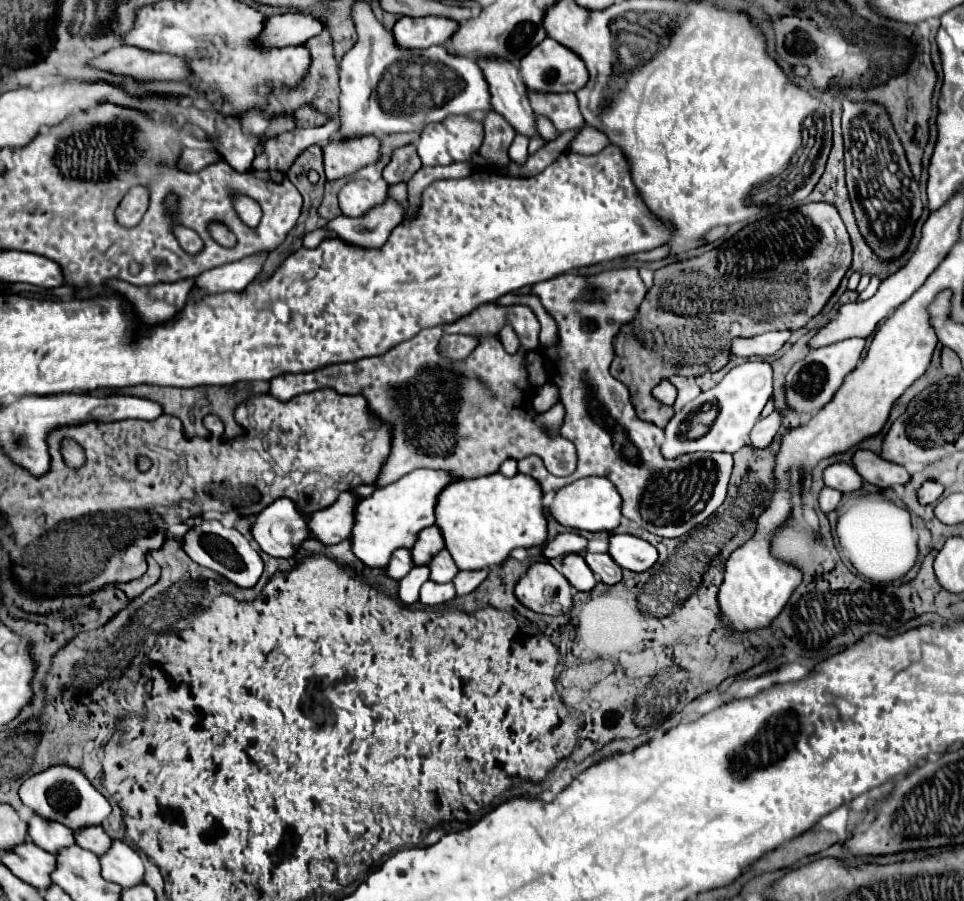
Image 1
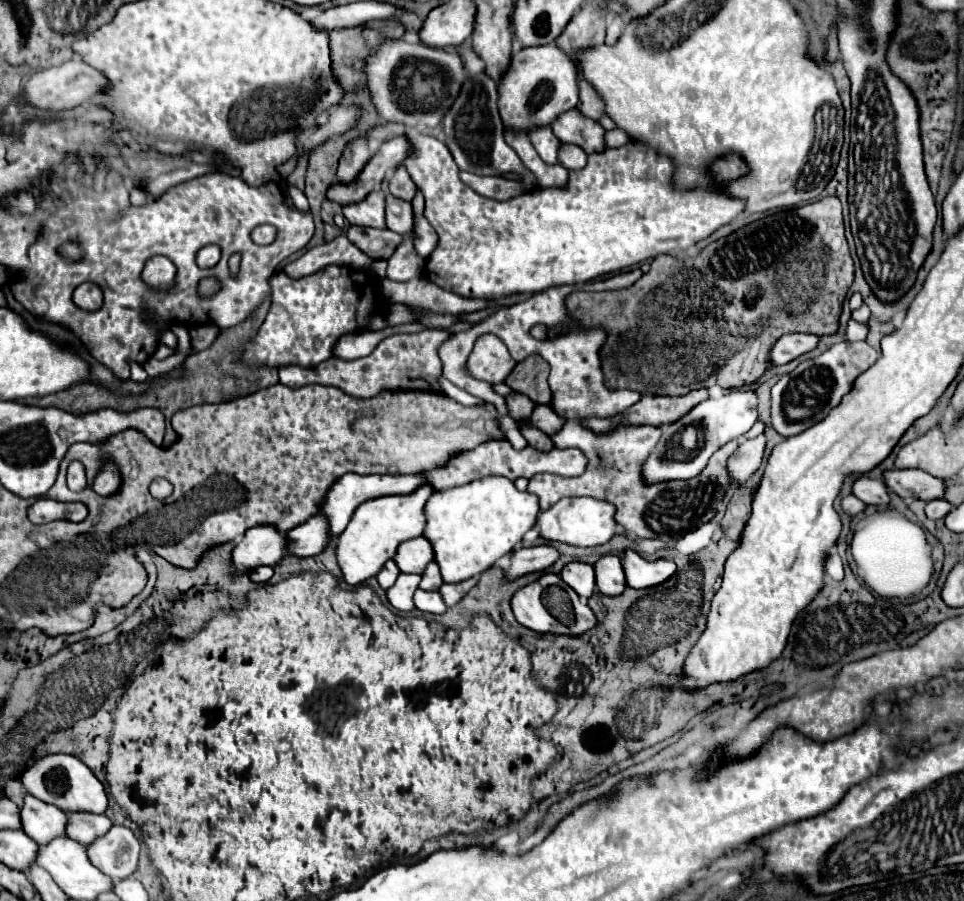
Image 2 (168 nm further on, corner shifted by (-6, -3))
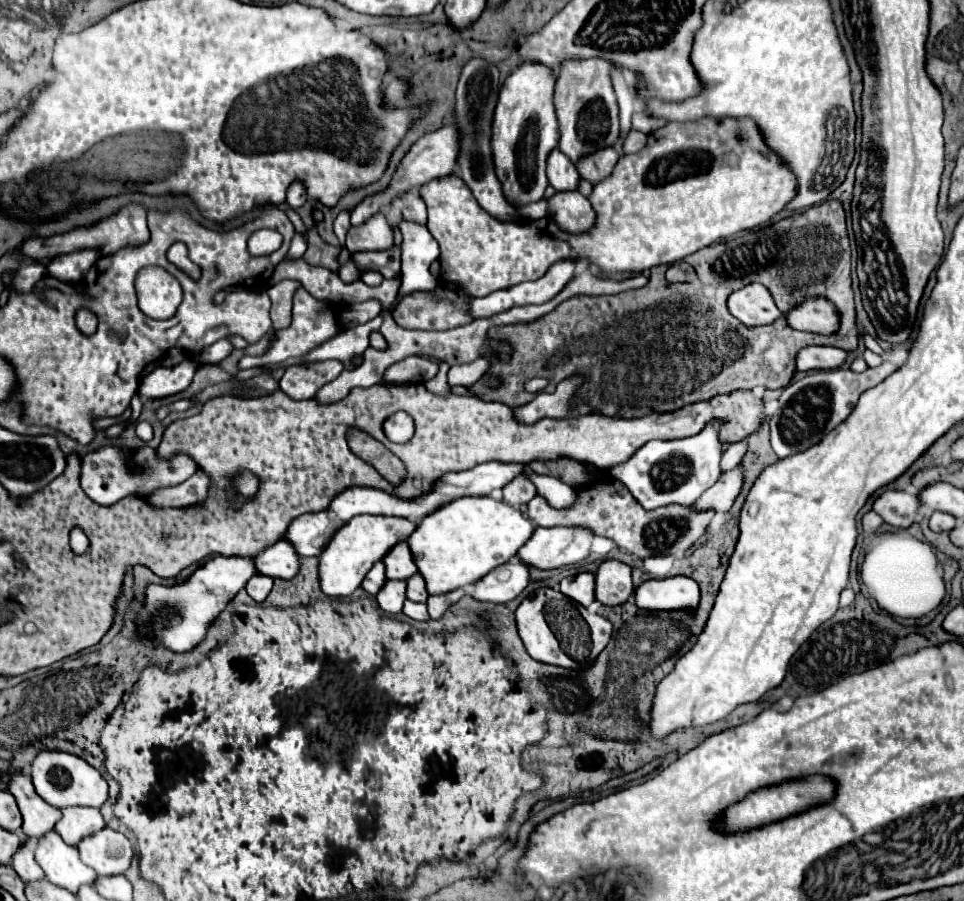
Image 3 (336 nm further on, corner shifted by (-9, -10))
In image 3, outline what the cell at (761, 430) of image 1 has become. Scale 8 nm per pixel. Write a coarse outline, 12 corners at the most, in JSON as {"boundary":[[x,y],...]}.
{"boundary":[[744,467],[724,471],[694,503],[730,511],[744,485]]}

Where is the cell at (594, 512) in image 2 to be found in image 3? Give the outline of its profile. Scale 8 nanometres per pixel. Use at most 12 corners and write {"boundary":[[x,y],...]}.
{"boundary":[[582,525],[538,527],[518,555],[554,569],[586,559]]}

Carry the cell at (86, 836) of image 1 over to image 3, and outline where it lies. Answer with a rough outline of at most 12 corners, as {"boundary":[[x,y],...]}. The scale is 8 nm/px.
{"boundary":[[62,809],[54,829],[68,845],[78,845],[106,823],[100,811]]}

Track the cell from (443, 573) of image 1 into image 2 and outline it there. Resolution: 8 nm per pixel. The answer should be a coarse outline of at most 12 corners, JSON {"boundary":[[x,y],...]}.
{"boundary":[[427,564],[421,574],[421,590],[437,590],[443,580],[439,566]]}

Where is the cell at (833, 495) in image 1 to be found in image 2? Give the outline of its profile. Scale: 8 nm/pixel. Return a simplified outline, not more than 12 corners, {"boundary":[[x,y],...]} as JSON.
{"boundary":[[855,496],[843,498],[841,506],[847,514],[857,516],[867,508]]}

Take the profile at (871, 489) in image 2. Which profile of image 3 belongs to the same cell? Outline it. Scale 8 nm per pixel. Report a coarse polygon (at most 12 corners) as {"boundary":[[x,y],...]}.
{"boundary":[[884,491],[872,509],[892,527],[916,519],[920,501],[912,493]]}

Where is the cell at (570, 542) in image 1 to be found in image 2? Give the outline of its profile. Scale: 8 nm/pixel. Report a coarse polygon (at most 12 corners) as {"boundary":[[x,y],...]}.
{"boundary":[[549,544],[513,550],[503,580],[543,572],[559,552]]}

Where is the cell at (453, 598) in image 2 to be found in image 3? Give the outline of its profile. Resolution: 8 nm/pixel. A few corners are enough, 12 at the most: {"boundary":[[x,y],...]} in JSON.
{"boundary":[[448,595],[428,597],[430,617],[440,619],[452,605]]}

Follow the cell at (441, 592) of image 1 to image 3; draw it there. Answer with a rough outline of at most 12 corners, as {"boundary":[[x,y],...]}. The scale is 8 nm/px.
{"boundary":[[404,603],[404,615],[416,621],[430,619],[426,603]]}

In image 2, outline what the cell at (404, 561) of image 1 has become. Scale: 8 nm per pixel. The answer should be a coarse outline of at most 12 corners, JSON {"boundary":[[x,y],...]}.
{"boundary":[[387,560],[381,572],[377,582],[387,590],[397,580],[397,570],[393,560]]}

